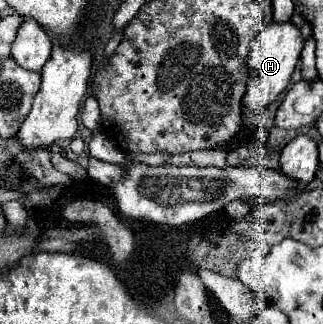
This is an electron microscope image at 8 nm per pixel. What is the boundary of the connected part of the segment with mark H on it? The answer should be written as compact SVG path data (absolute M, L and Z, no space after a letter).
M272 22L264 32L256 36L256 40L250 44L250 58L248 58L248 90L244 96L244 106L252 114L262 114L262 110L272 104L278 94L282 94L292 78L292 72L296 68L296 62L300 58L304 40L300 36L300 30L290 22Z

